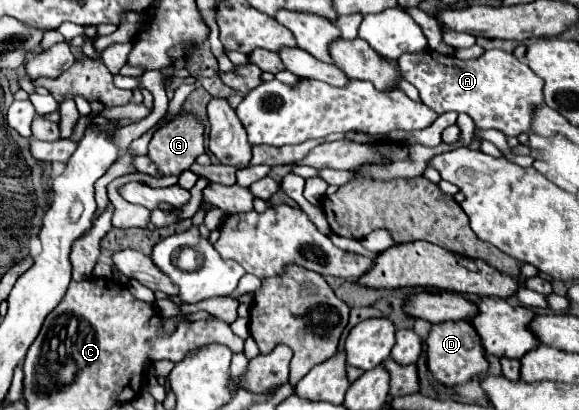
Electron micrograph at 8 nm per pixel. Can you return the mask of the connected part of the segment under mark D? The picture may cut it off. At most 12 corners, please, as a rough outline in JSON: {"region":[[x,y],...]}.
{"region":[[470,322],[432,324],[428,368],[444,386],[488,374]]}

